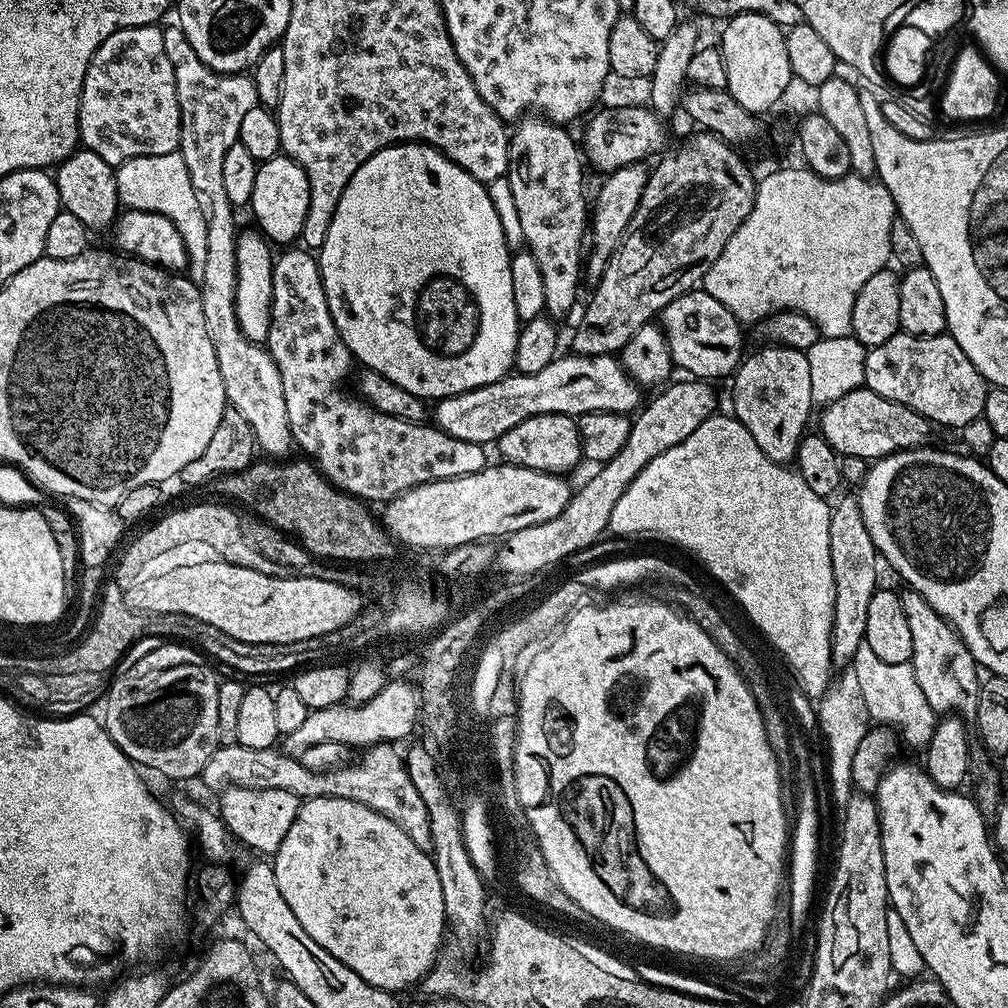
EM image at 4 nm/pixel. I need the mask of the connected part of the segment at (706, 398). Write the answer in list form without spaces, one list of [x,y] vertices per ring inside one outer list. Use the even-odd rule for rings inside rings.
[[[677,379],[661,387],[653,395],[657,396],[649,404],[647,401],[631,417],[632,425],[626,438],[626,446],[622,446],[622,450],[618,450],[614,458],[599,465],[596,473],[581,488],[577,487],[573,491],[570,502],[566,510],[562,510],[562,514],[550,518],[548,522],[538,522],[538,526],[526,526],[526,530],[518,530],[506,537],[494,556],[495,567],[498,566],[502,571],[521,578],[540,574],[544,572],[543,568],[552,568],[555,564],[562,563],[567,556],[590,547],[603,532],[609,531],[608,522],[614,502],[618,502],[618,498],[622,496],[626,486],[630,486],[632,479],[651,460],[658,458],[658,454],[690,438],[690,434],[694,434],[694,430],[698,430],[698,426],[702,426],[702,422],[706,422],[706,418],[710,418],[717,411],[716,392],[712,389],[715,387],[709,381],[680,379],[684,380]]]

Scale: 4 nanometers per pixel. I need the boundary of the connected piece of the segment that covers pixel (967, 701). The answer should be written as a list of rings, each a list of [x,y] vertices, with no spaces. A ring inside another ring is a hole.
[[[911,590],[900,592],[902,610],[910,622],[910,639],[914,641],[914,654],[910,663],[918,686],[937,714],[955,714],[961,718],[975,717],[981,681],[976,680],[978,665],[968,652],[962,638],[952,629],[952,623],[938,614],[922,594]]]

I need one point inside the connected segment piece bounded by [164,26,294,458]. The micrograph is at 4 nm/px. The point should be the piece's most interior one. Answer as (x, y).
(211, 104)

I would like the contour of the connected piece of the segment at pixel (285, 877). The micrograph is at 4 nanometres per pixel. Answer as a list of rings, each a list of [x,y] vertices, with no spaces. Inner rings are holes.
[[[319,796],[313,800],[304,800],[294,822],[290,822],[290,830],[286,830],[286,838],[282,838],[282,846],[278,846],[270,863],[274,870],[274,878],[278,878],[278,890],[282,890],[282,898],[286,898],[286,906],[290,906],[294,918],[298,918],[299,924],[302,925],[302,930],[306,930],[306,934],[310,934],[310,938],[314,938],[314,942],[318,942],[322,950],[334,954],[334,958],[338,958],[342,966],[350,966],[350,970],[354,970],[358,978],[370,982],[370,986],[400,994],[403,988],[408,988],[411,984],[412,987],[419,985],[424,975],[431,968],[436,967],[438,963],[436,955],[440,952],[440,943],[443,942],[444,936],[446,940],[442,882],[438,882],[438,870],[434,866],[431,855],[418,850],[410,834],[406,834],[406,830],[402,830],[402,826],[398,826],[390,818],[370,810],[370,806],[364,806],[362,802],[337,796]]]

